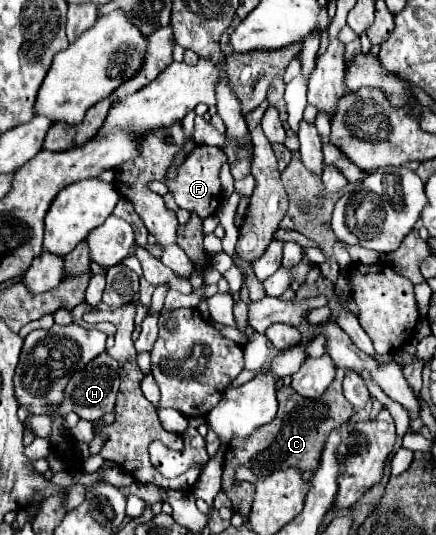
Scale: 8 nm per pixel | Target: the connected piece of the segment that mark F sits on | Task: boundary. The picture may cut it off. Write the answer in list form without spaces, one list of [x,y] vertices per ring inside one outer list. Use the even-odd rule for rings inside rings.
[[[198,147],[178,169],[178,175],[168,181],[168,191],[174,195],[174,201],[180,209],[196,211],[200,217],[210,217],[220,205],[220,169],[226,163],[226,155],[218,147]]]

